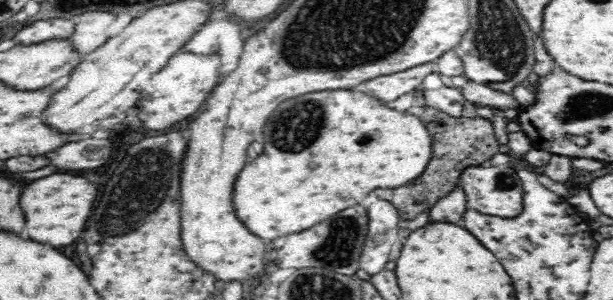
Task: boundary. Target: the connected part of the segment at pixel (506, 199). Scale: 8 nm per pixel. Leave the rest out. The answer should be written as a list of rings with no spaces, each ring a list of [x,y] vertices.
[[[469,163],[460,175],[460,188],[466,196],[466,206],[485,215],[513,218],[523,208],[522,181],[519,174],[508,164],[481,166]]]

